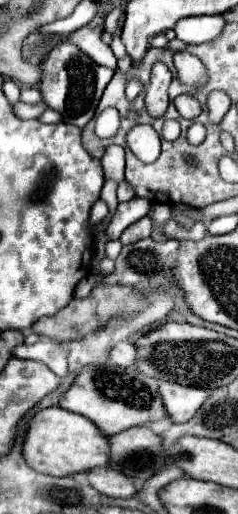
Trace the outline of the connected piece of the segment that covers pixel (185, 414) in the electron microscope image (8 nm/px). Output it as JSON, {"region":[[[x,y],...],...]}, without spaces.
{"region":[[[161,382],[159,394],[173,422],[187,422],[199,410],[199,406],[207,400],[207,390],[181,386],[175,382]]]}

